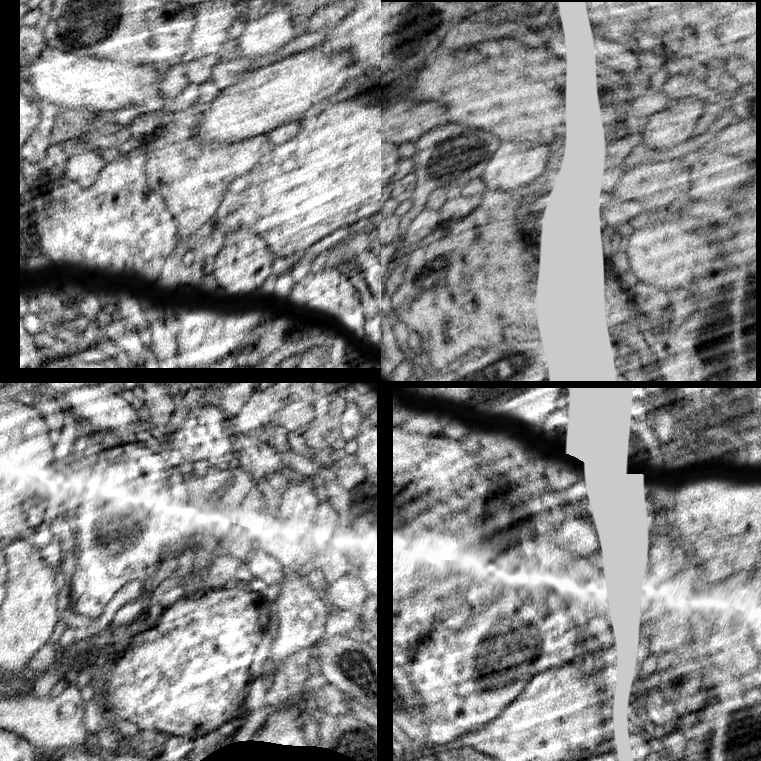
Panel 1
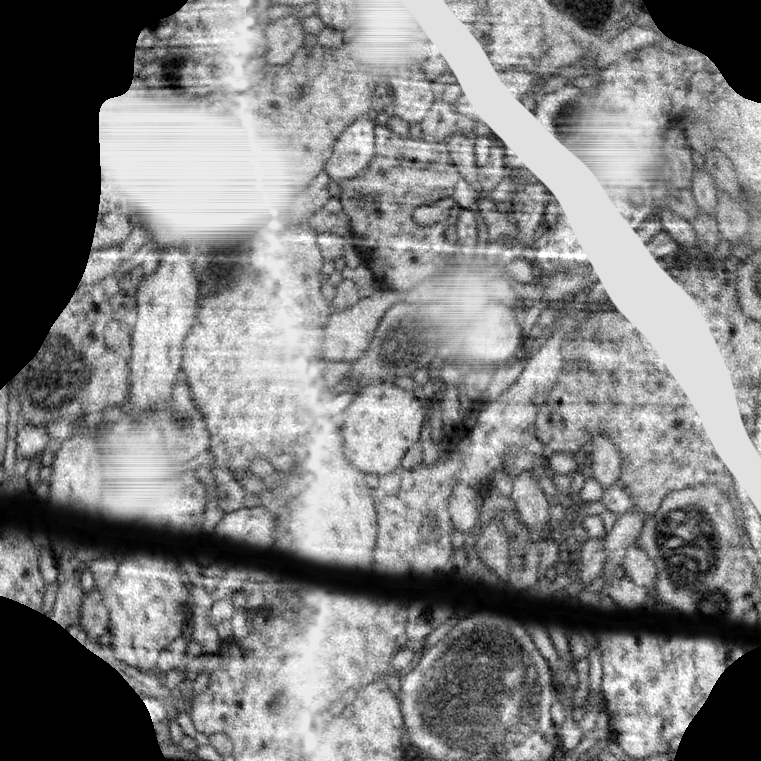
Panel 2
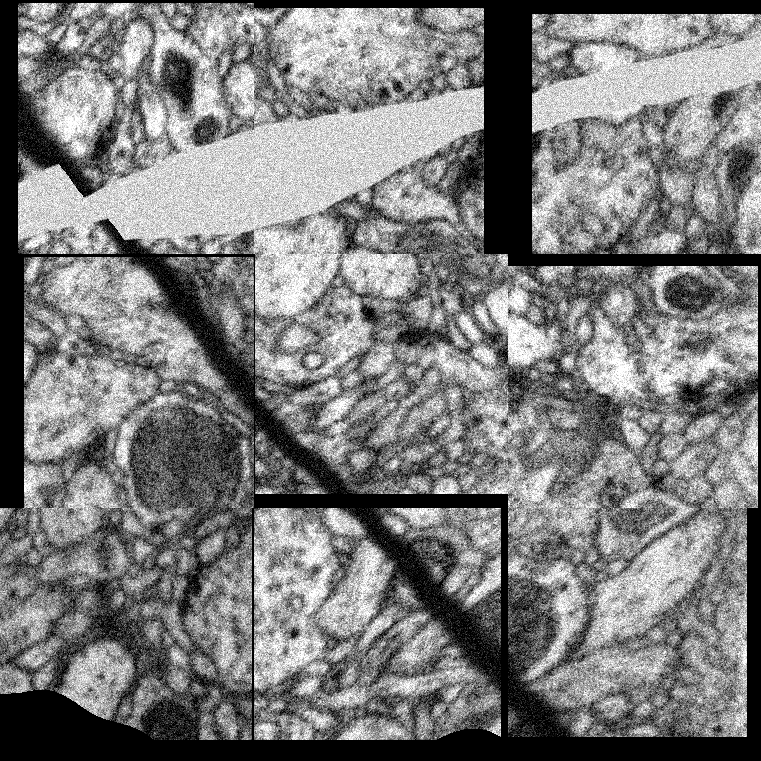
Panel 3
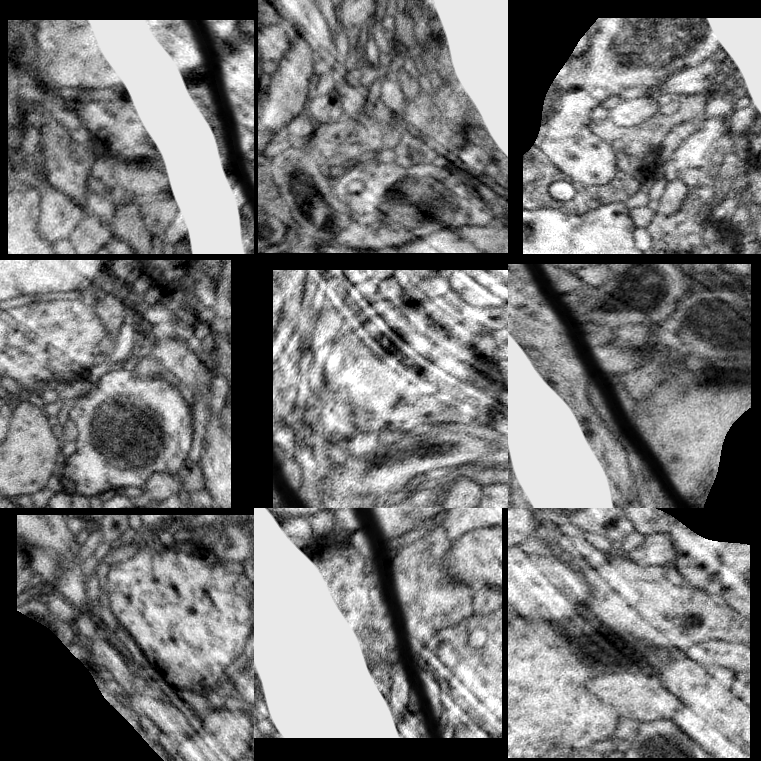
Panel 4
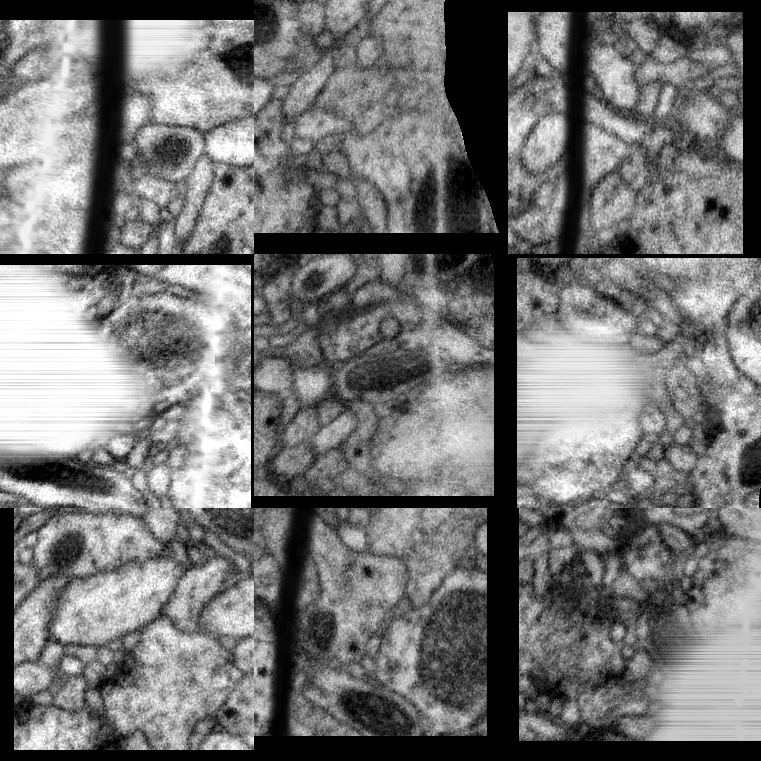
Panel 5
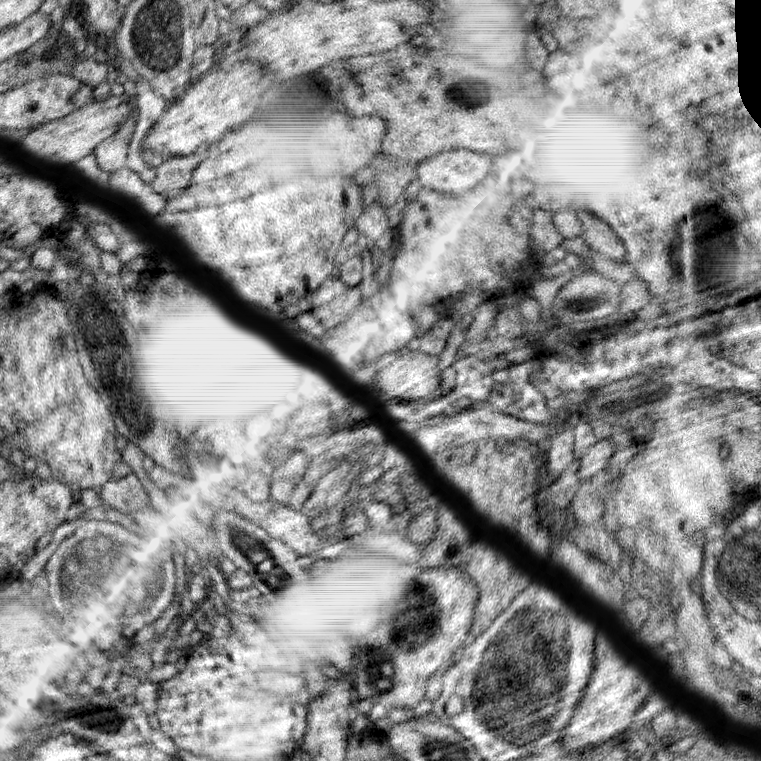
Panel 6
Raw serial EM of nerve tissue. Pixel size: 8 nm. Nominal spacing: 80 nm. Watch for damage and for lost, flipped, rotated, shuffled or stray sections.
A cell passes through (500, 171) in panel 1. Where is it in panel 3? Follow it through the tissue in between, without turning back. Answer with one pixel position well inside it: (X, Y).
(603, 61)

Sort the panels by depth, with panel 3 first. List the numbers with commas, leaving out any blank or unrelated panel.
3, 2, 6, 5, 4, 1

